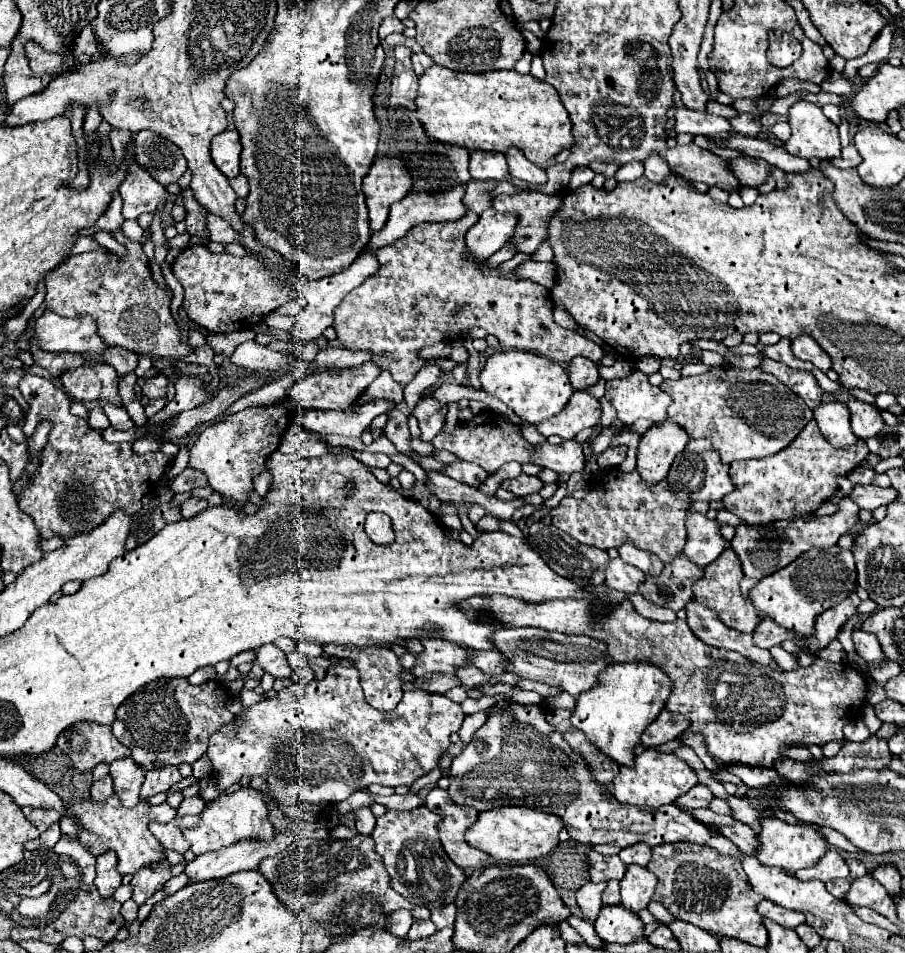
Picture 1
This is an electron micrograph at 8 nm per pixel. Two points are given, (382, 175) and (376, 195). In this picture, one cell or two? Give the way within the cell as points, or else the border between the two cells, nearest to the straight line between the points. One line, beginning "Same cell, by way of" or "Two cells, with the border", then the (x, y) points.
Same cell, by way of (378, 194)

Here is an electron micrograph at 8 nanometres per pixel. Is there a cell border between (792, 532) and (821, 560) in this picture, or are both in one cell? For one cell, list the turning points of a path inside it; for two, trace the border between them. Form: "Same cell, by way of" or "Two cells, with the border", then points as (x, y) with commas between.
Two cells, with the border (762, 579), (787, 567), (790, 563), (794, 562), (794, 559), (799, 558), (801, 554), (811, 550), (811, 548), (828, 550), (830, 547), (838, 544)

